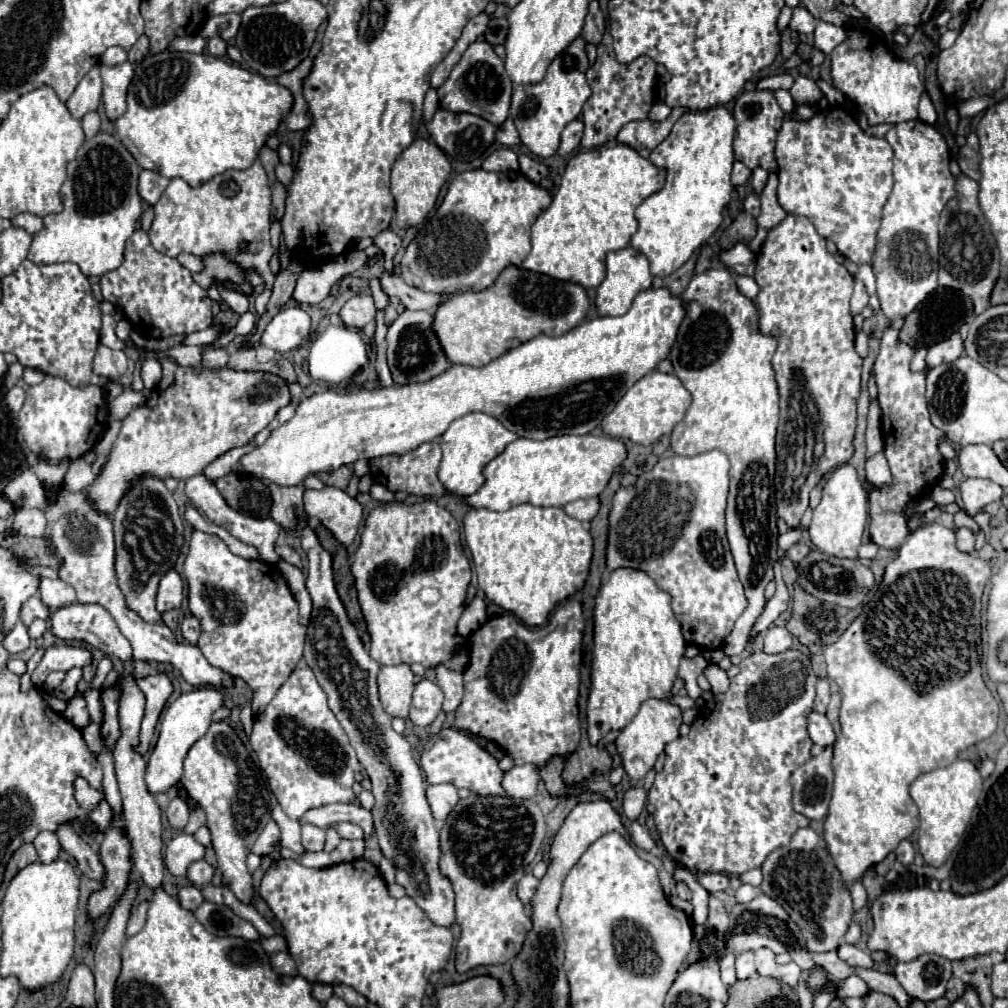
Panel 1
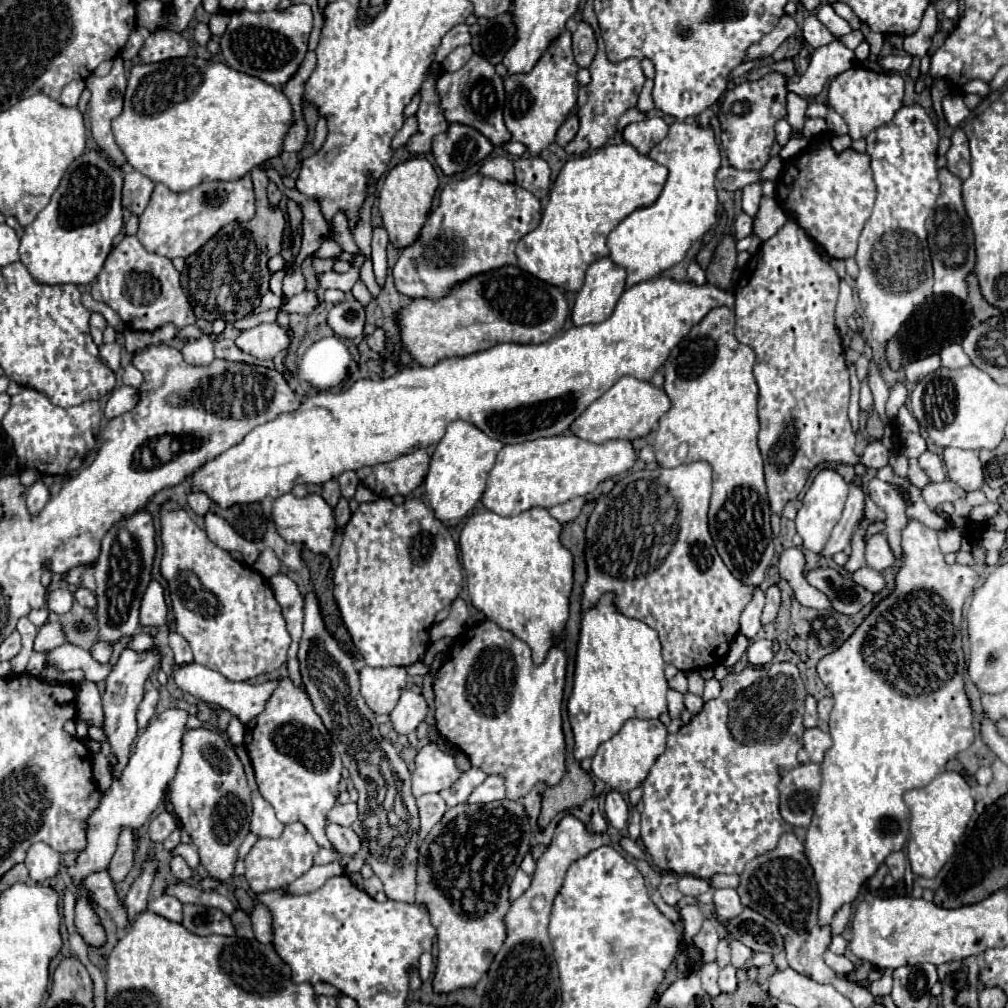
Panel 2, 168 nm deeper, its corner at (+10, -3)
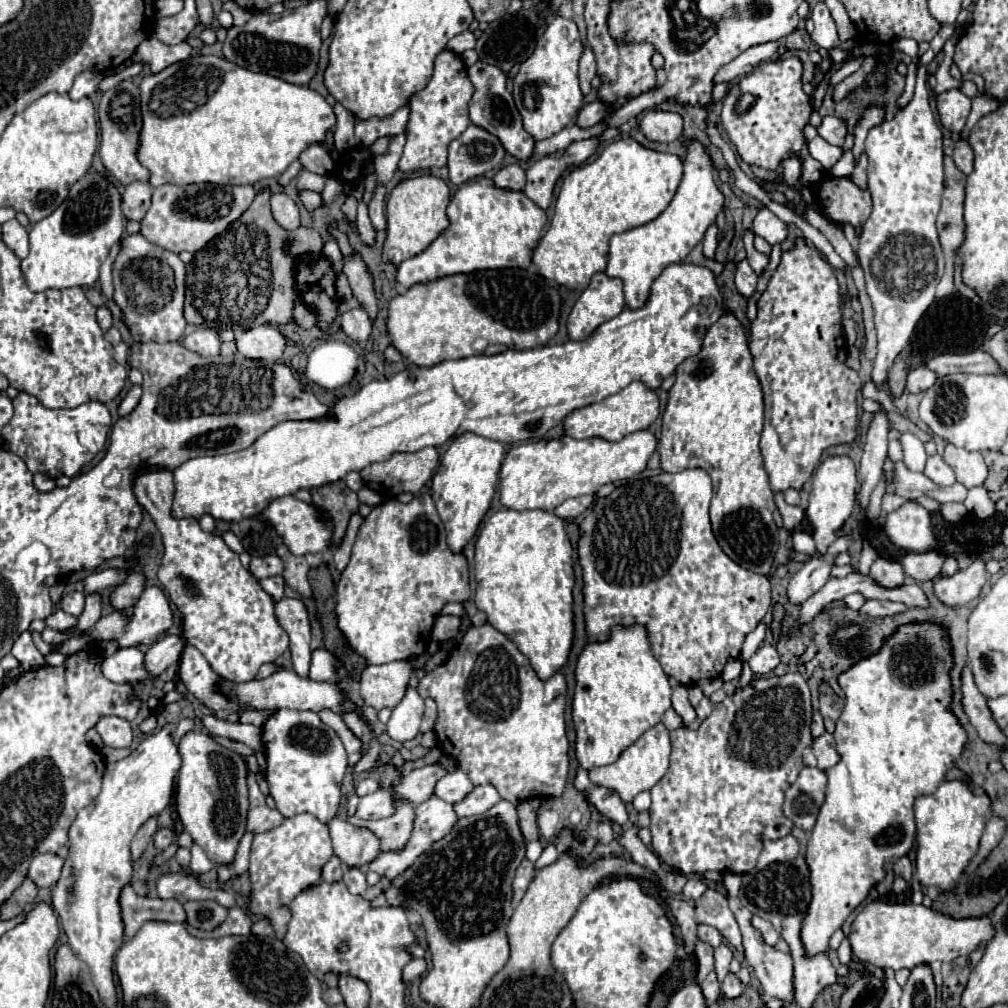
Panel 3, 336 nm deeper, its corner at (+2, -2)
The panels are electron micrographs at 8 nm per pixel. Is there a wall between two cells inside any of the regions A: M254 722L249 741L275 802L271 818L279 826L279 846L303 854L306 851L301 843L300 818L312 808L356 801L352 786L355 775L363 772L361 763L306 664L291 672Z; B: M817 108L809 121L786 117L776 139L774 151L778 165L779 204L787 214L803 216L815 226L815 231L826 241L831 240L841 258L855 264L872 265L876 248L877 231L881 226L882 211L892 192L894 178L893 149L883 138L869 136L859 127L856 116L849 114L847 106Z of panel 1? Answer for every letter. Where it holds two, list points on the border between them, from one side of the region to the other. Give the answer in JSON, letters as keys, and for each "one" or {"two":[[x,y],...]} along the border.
{"A":{"two":[[275,804],[277,803],[289,817],[299,821]]},"B":"one"}

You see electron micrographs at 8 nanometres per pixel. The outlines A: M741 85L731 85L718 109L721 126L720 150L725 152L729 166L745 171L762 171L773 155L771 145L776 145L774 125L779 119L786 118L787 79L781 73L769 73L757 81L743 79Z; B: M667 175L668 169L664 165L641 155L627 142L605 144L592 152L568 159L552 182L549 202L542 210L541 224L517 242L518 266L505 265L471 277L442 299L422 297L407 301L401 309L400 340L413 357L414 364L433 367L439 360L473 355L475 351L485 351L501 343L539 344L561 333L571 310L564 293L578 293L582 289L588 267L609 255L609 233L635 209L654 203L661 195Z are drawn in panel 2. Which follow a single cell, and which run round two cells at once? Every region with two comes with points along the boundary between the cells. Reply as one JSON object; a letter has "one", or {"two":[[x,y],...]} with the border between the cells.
{"A":"one","B":{"two":[[517,268],[560,287],[564,292]]}}

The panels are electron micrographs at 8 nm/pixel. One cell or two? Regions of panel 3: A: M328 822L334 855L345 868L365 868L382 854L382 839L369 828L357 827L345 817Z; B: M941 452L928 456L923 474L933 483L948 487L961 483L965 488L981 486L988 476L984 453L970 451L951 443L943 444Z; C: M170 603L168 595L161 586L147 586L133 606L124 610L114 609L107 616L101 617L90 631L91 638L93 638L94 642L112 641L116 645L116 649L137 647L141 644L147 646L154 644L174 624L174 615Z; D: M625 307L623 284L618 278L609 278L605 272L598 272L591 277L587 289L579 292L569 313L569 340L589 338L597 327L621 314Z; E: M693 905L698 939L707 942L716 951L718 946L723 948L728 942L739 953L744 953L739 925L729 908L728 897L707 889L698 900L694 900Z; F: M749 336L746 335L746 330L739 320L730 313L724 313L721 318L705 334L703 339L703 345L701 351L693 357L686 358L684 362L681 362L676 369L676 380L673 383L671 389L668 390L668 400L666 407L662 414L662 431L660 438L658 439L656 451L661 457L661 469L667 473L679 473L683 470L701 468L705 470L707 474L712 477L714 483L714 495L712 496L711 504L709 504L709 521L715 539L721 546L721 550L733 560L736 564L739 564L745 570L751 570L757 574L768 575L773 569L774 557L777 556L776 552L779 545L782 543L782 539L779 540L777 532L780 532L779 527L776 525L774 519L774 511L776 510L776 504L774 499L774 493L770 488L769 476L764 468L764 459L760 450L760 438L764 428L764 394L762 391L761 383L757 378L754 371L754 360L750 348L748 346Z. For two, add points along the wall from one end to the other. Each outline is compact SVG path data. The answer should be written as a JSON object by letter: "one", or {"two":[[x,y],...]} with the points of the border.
{"A":"one","B":{"two":[[941,452],[941,457],[953,471],[956,482]]},"C":"one","D":"one","E":{"two":[[698,925],[713,926],[725,941]]},"F":"one"}

